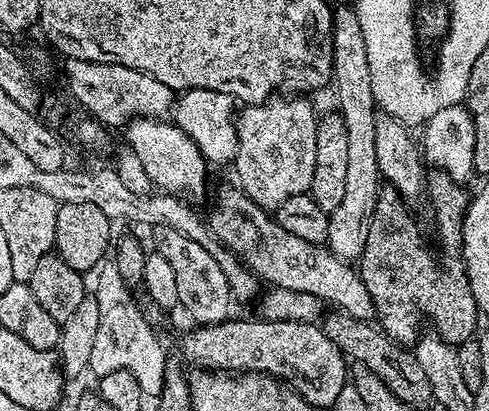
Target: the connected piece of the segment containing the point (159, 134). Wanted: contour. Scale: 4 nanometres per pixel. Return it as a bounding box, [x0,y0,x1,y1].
[126,118,210,200]

